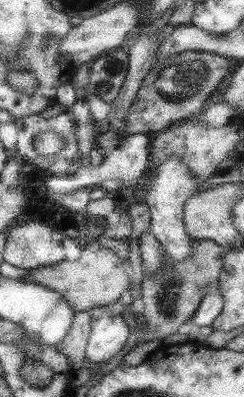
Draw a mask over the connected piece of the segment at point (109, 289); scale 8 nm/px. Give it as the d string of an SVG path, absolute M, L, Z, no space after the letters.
M82 249L80 259L60 261L52 265L30 269L20 280L36 282L60 294L75 312L86 312L102 306L115 306L124 291L130 289L130 279L126 273L126 261L122 261L114 251L98 249L96 253Z

